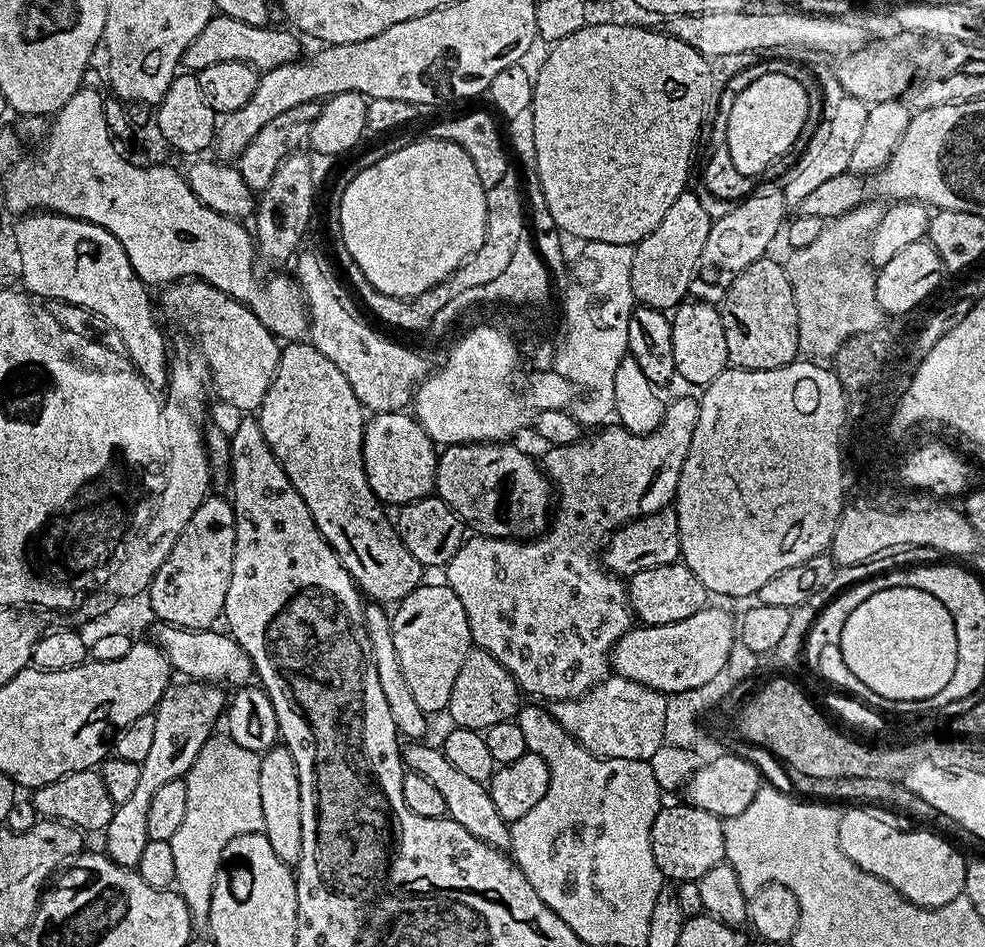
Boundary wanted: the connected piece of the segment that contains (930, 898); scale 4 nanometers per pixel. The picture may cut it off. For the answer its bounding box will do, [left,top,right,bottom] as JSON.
[838,806,966,908]

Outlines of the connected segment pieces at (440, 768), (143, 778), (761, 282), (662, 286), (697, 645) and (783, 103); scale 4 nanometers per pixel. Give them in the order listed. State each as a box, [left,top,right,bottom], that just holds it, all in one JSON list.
[[402,742,512,850],[102,682,226,869],[718,254,800,370],[630,190,713,310],[610,606,738,694],[728,72,808,178]]

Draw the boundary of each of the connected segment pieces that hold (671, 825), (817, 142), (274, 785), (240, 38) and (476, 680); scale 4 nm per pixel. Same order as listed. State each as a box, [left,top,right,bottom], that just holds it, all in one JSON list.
[[649,802,725,882],[782,94,869,210],[258,747,302,866],[183,14,301,74],[446,650,522,730]]

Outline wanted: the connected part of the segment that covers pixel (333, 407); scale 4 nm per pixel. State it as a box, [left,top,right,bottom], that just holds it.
[258,342,422,606]

